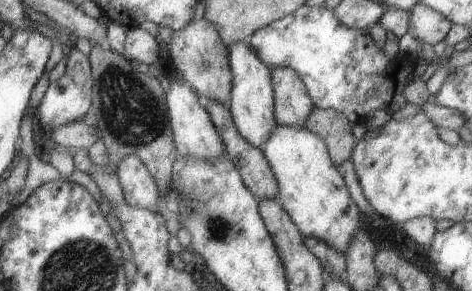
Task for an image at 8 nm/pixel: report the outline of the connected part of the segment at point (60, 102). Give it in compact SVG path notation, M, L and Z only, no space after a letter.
M76 48L65 49L64 58L66 59L66 71L60 79L49 83L48 89L38 107L34 111L34 116L38 123L44 128L45 135L57 126L81 120L84 114L91 108L91 68L86 55L82 55Z

